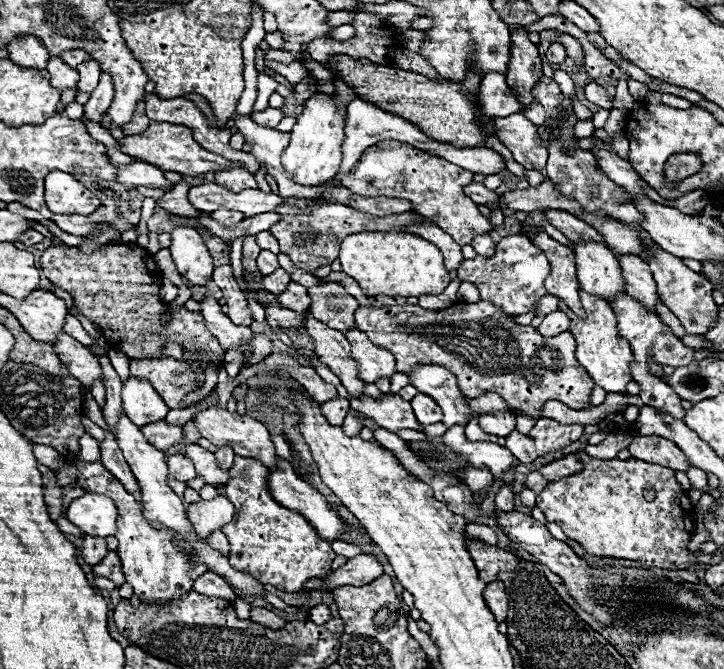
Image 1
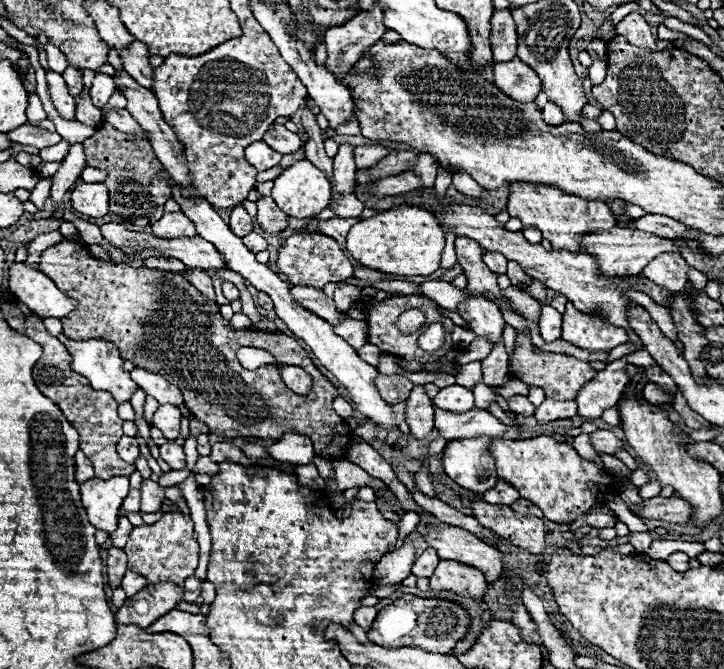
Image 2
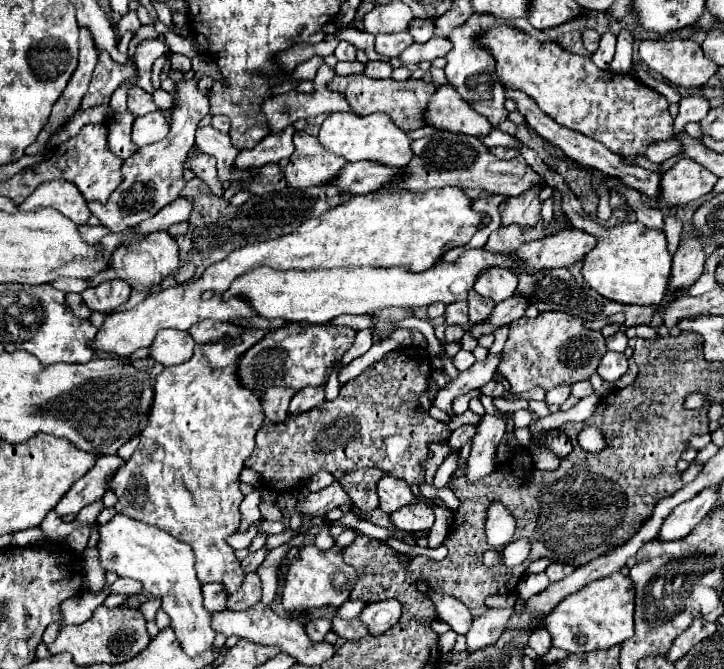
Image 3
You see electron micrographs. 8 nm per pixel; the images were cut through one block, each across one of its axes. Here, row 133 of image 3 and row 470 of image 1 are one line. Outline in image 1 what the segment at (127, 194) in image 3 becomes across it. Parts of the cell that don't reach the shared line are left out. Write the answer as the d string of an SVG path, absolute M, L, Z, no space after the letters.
M182 454L168 456L166 458L166 464L168 464L170 478L182 480L182 482L188 482L188 480L194 480L196 478L196 470L194 470L192 462L186 456L182 456Z

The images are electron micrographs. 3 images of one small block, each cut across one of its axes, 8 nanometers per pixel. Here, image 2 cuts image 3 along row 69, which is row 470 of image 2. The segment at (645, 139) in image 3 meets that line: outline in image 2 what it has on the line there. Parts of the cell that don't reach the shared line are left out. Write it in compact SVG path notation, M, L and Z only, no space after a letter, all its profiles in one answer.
M550 436L526 440L492 438L490 456L496 460L500 480L512 484L520 492L520 498L536 504L544 512L544 518L558 524L570 524L592 506L604 504L604 498L612 492L618 494L622 484L614 474L604 476L596 464L580 458L572 446L556 442Z

